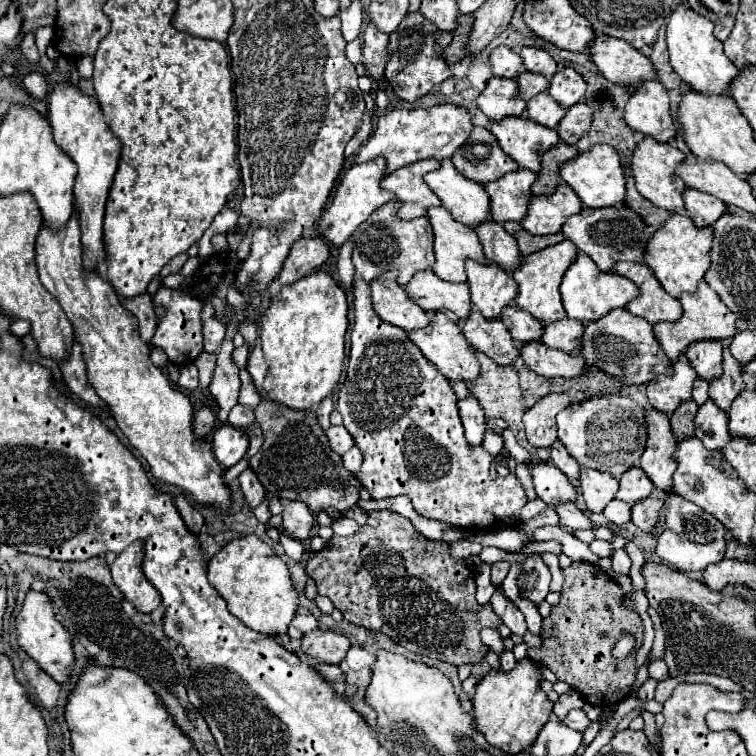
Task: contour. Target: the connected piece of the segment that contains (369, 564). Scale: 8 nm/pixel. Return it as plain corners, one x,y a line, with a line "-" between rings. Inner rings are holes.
391,510
369,512
367,524
355,536
333,536
325,550
307,560
307,574
315,582
317,592
331,598
345,620
373,632
383,632
411,652
429,654
455,666
481,662
489,650
479,638
481,628
501,626
491,604
481,606
475,600
475,570
467,568
463,560
451,558
445,542
423,538
407,518

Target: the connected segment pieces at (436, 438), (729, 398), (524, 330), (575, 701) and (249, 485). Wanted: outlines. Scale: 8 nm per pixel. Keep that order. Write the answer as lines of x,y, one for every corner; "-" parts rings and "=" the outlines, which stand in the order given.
361,276
353,278
353,314
355,314
355,326
351,330
351,352
349,352
349,364
347,364
347,378
339,390
339,402
337,408
343,416
343,426
347,428
347,432
353,436
355,446
361,450
363,454
363,464
357,470
357,478
359,482
365,486
365,490
371,494
373,500
383,500
383,498
393,498
393,496
407,496
413,502
413,508
419,516
429,518
429,520
439,520
447,526
455,526
455,528
463,528
463,530
503,530
503,528
519,528
521,526
521,508
527,504
527,494
521,486
521,482
517,480
515,474
507,474
507,476
491,476
491,464
493,464
493,456
483,448
483,446
469,446
465,434
463,434
463,424
457,412
457,396
449,384
449,380
437,372
437,368
419,352
419,348
409,340
409,334
403,328
397,328
393,324
383,322
375,310
373,310
373,302
371,302
371,292
369,292
369,282
365,282
=
725,344
725,350
723,350
723,376
721,376
721,380
713,380
713,384
709,384
709,398
721,410
727,412
731,408
731,402
741,394
741,388
745,388
745,384
741,380
741,366
737,366
733,356
729,356
727,344
=
515,306
505,308
501,320
509,328
513,340
517,340
519,344
527,344
533,340
539,342
543,336
543,324
539,320
533,320
533,316
529,316
527,312
523,312
=
571,690
569,694
559,696
557,704
553,706
553,714
555,714
559,720
565,720
565,716
567,716
569,710
573,710
573,708
583,708
583,704
585,704
585,700
581,698
581,694
575,692
575,690
=
251,468
243,470
239,474
239,484
241,484
241,490
243,490
243,496
249,504
249,508
257,508
261,504
261,500
265,498
265,488
259,484
257,476
251,472

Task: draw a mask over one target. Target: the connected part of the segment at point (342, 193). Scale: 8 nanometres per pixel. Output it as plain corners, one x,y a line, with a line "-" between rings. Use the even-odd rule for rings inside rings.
373,158
373,160
363,162
363,164
353,164
345,172
345,176
343,176
343,180
341,180
341,184
339,184
335,196
333,196
333,200
327,204
327,208
325,208
325,212
323,212
323,216
319,220
321,234
335,248
343,246
343,242
347,238
351,238
351,232
361,222
365,222
371,216
371,212
375,212
379,206
395,200
395,194
393,192
387,192
387,190
381,188
381,180
385,176
385,166
387,166
385,158

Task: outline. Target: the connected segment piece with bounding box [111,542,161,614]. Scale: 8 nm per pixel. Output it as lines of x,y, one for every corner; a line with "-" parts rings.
133,542
111,564
111,576
115,586
135,606
135,610
141,614
149,614
161,604
161,596
145,580
145,574
141,572
141,562
143,562
143,544

